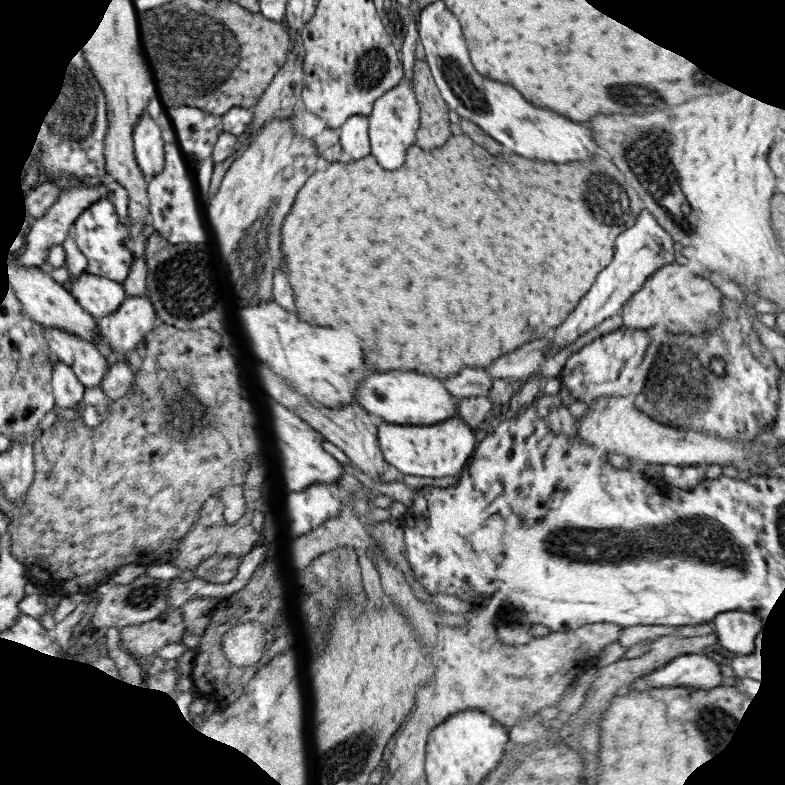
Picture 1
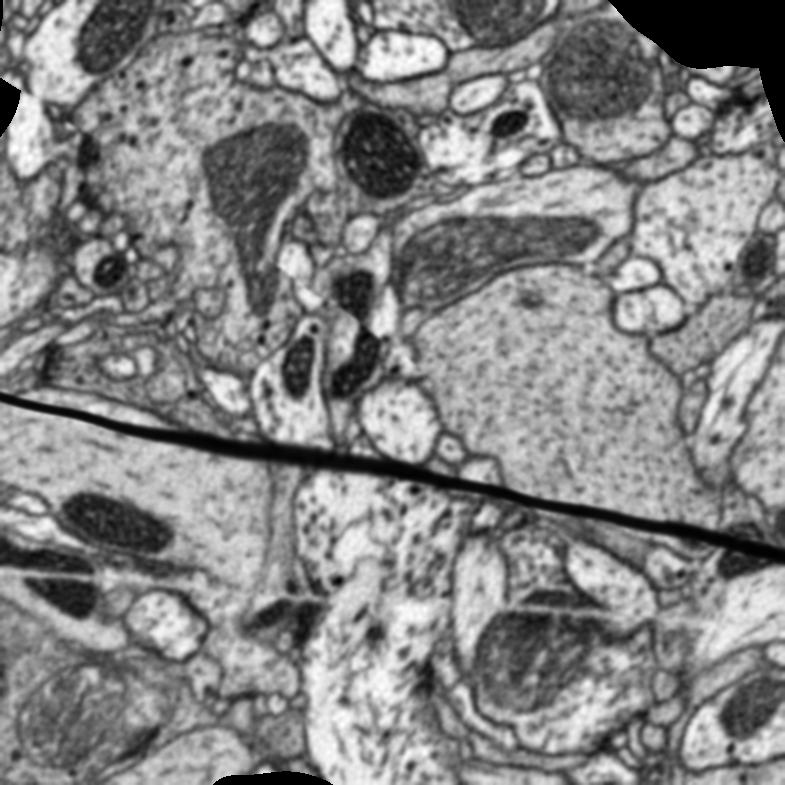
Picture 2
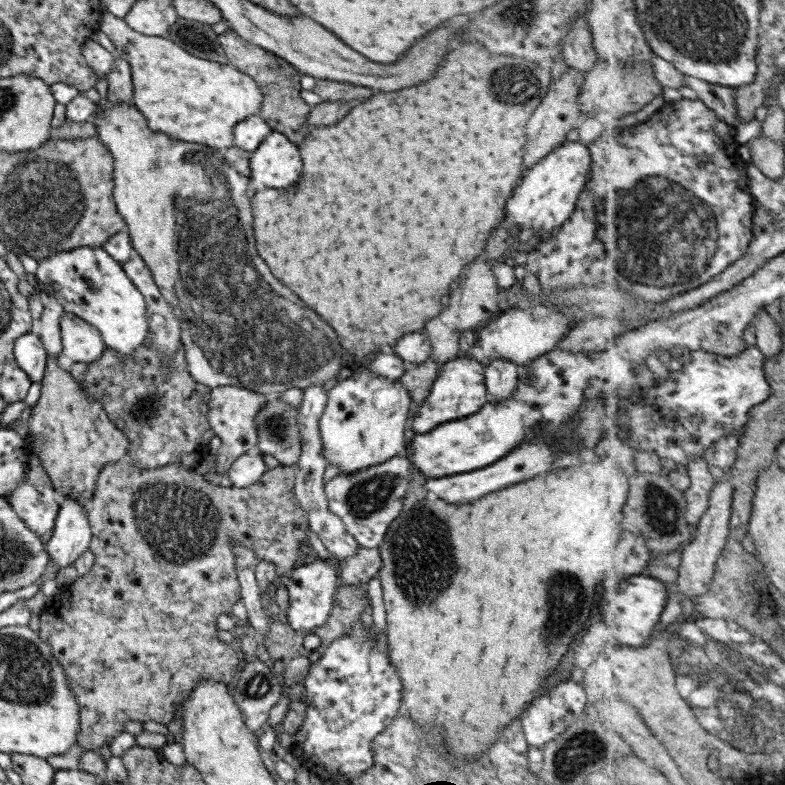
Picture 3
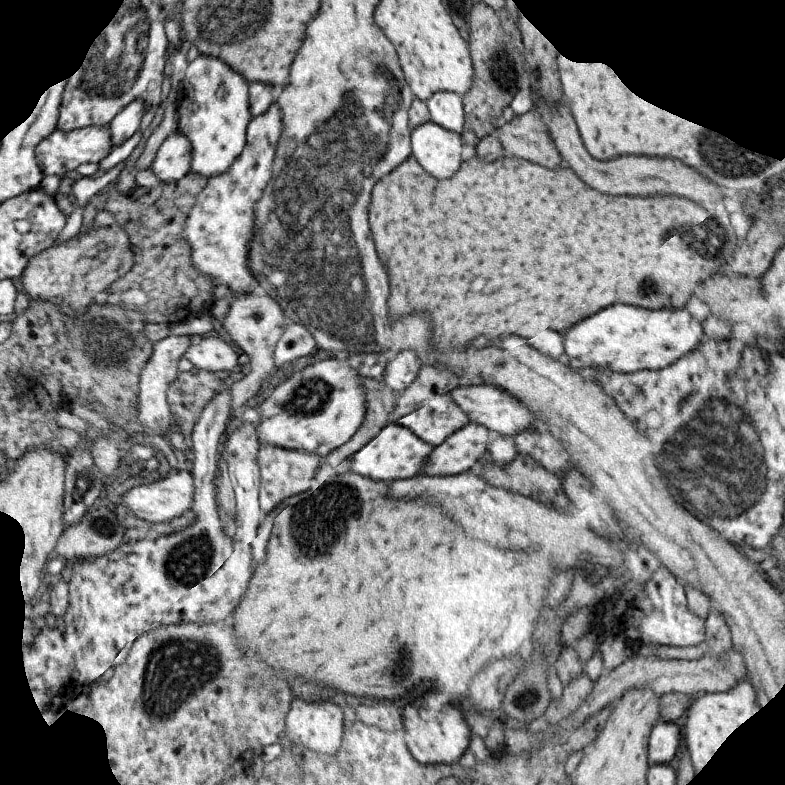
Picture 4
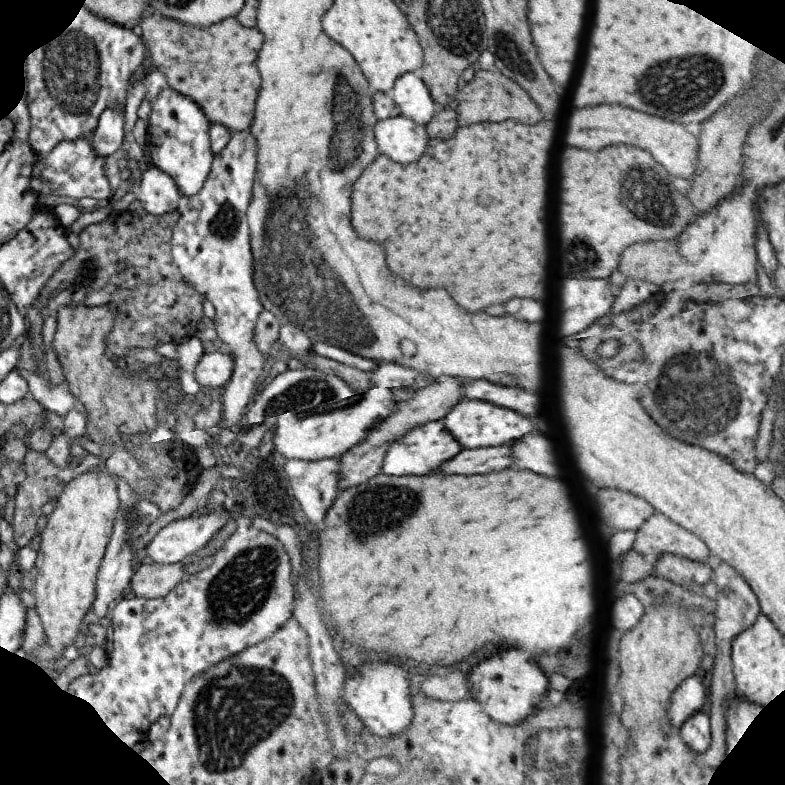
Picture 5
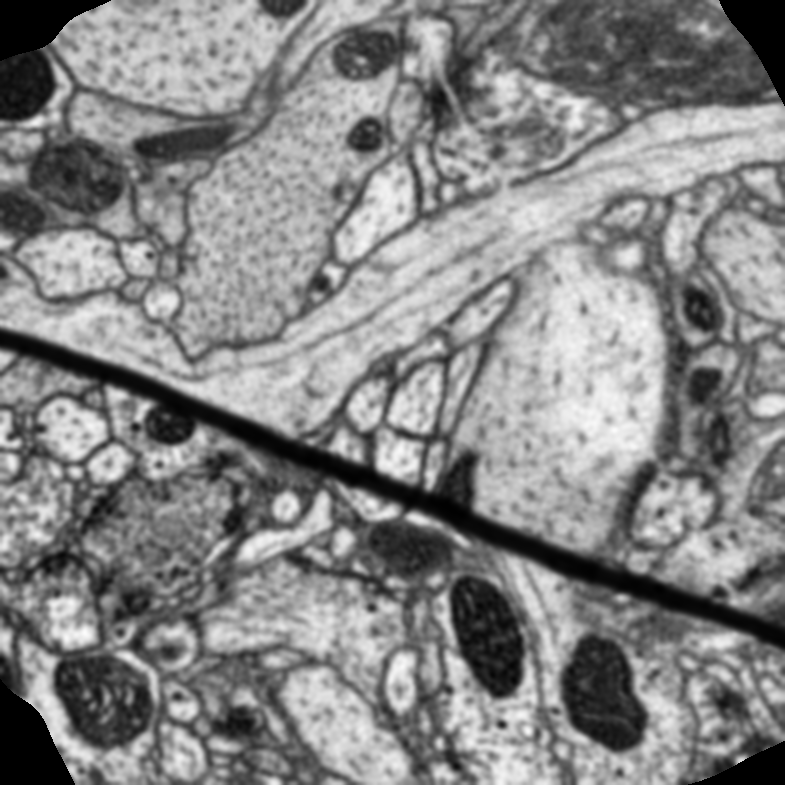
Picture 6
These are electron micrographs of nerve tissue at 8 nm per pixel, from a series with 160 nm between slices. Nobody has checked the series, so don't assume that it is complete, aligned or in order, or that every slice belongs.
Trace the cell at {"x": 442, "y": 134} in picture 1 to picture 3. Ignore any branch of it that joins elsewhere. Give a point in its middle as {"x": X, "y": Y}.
{"x": 285, "y": 111}

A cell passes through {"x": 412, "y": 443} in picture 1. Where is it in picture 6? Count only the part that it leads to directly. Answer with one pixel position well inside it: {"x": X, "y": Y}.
{"x": 415, "y": 405}

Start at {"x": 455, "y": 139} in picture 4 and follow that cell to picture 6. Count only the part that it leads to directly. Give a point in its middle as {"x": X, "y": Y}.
{"x": 162, "y": 301}

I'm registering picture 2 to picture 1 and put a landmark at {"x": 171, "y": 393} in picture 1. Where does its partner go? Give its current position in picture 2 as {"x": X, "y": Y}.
{"x": 268, "y": 156}

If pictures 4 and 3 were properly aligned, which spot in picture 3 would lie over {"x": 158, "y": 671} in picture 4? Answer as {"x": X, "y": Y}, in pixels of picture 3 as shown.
{"x": 395, "y": 769}

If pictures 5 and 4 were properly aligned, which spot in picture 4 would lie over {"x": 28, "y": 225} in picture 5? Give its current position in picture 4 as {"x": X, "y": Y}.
{"x": 32, "y": 184}

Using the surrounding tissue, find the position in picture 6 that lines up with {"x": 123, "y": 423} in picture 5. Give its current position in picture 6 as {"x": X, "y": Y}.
{"x": 291, "y": 610}

